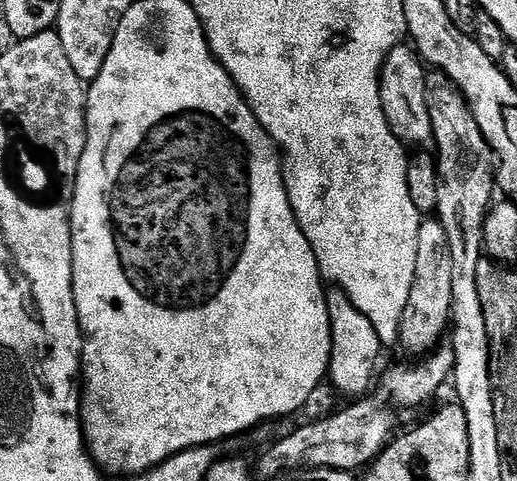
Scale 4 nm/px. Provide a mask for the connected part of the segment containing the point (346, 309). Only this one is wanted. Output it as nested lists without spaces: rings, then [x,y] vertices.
[[[332,289],[327,292],[327,296],[330,333],[332,334],[332,356],[327,378],[330,383],[332,379],[333,385],[344,395],[367,396],[373,390],[374,380],[381,370],[382,344],[380,338],[374,330],[374,325],[370,325],[370,317],[366,317],[366,313],[362,313],[356,308],[354,301],[350,301],[350,297],[346,297],[344,291]]]

